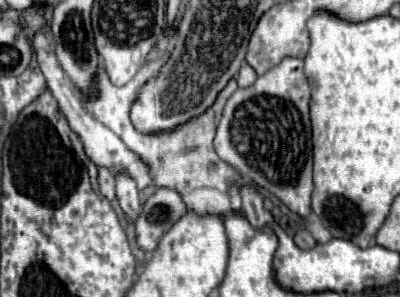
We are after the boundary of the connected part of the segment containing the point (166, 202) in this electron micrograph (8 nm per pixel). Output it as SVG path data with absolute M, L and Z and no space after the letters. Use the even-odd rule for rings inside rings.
M156 189L136 219L136 243L142 251L154 251L160 237L186 213L186 205L176 191Z

